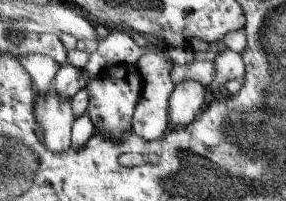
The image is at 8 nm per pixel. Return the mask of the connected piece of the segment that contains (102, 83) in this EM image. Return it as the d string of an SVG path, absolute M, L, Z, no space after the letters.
M118 64L98 76L89 78L84 86L89 98L85 110L93 124L94 133L102 133L117 143L121 141L121 134L131 128L131 118L139 99L140 86L140 76L131 64Z

